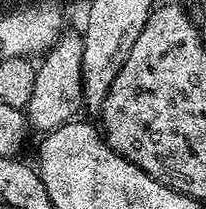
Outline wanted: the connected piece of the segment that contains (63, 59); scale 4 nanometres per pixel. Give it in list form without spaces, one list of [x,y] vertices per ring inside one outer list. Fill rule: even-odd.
[[[63,33],[36,66],[36,84],[32,100],[24,107],[27,123],[38,132],[49,132],[75,117],[82,105],[82,34]],[[42,62],[42,63],[41,63]]]

